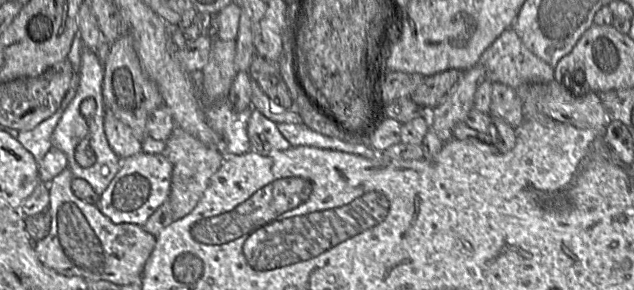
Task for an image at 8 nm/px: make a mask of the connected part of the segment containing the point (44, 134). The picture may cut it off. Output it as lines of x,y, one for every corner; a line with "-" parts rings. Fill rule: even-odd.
62,103
56,113
53,114
51,117
42,121
30,130
20,131
16,137
16,139
23,145
23,147
34,156
37,163
40,163
46,153
52,148
51,138
53,131
57,126
62,114
64,113
64,111
59,111
61,106

